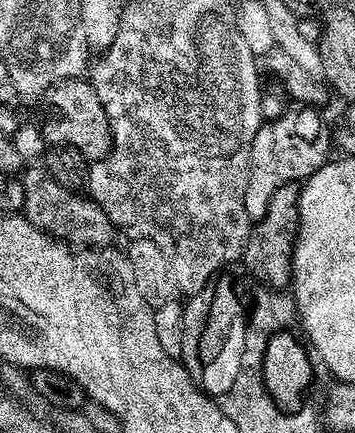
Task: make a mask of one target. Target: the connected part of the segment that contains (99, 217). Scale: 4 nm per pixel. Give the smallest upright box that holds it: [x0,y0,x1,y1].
[19,166,115,246]

